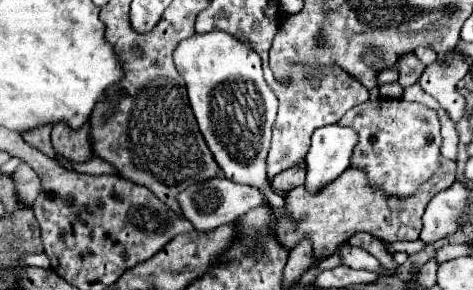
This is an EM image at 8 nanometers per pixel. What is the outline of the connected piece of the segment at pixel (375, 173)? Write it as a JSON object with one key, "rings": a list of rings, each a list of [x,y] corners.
{"rings":[[[367,100],[359,108],[351,108],[339,124],[347,124],[359,132],[359,144],[355,146],[351,164],[365,168],[373,186],[383,188],[393,196],[411,196],[419,184],[427,182],[435,168],[439,168],[441,126],[435,110],[407,100]]]}

